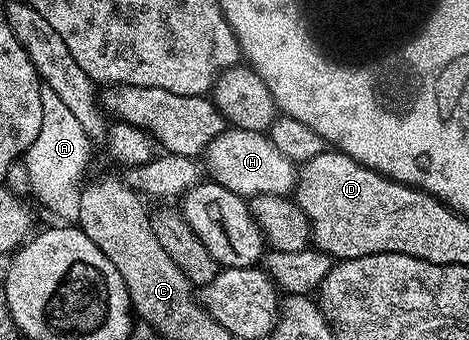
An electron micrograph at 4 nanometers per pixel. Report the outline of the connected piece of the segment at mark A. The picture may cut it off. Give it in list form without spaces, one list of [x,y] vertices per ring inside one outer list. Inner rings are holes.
[[[43,87],[40,94],[40,106],[44,106],[44,118],[40,122],[40,134],[36,134],[36,142],[32,142],[32,146],[26,151],[24,157],[26,176],[30,179],[30,188],[40,203],[47,204],[62,219],[59,221],[74,222],[77,221],[80,214],[80,194],[84,184],[82,174],[90,162],[92,141],[88,138],[88,134],[84,134],[84,126],[80,126],[80,122],[76,122],[72,110],[68,110],[68,106],[64,106],[64,102],[60,102],[57,94],[48,87]]]

